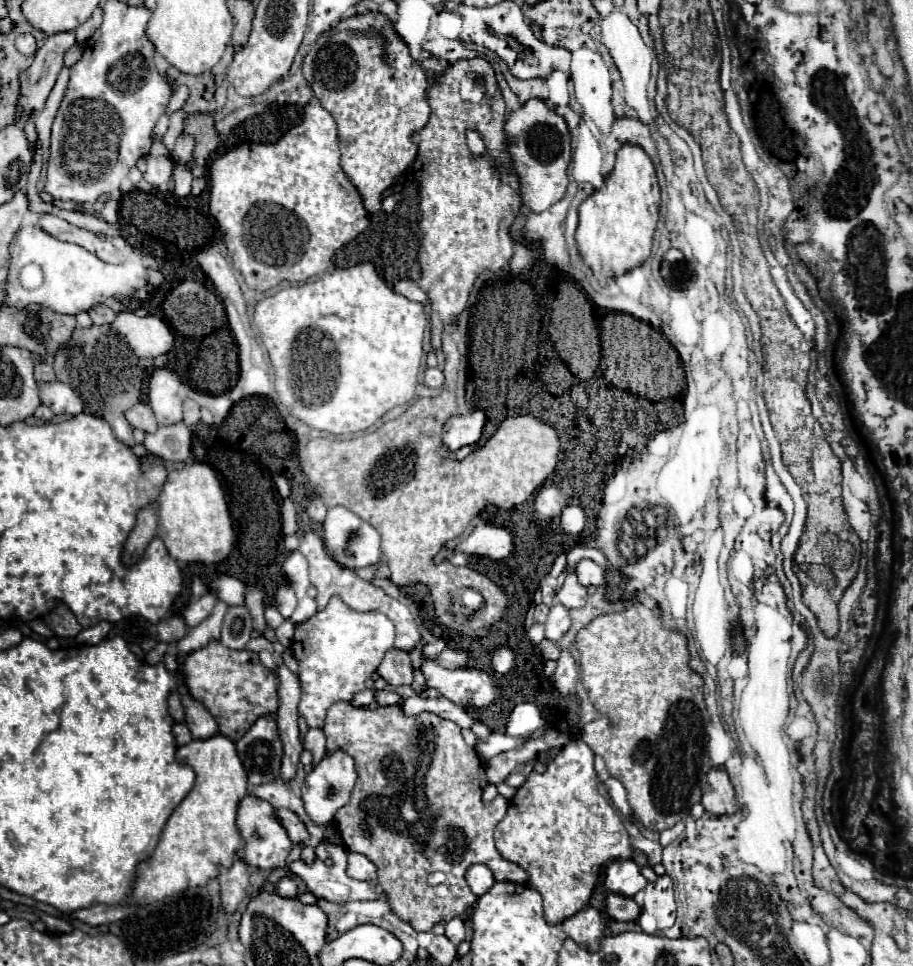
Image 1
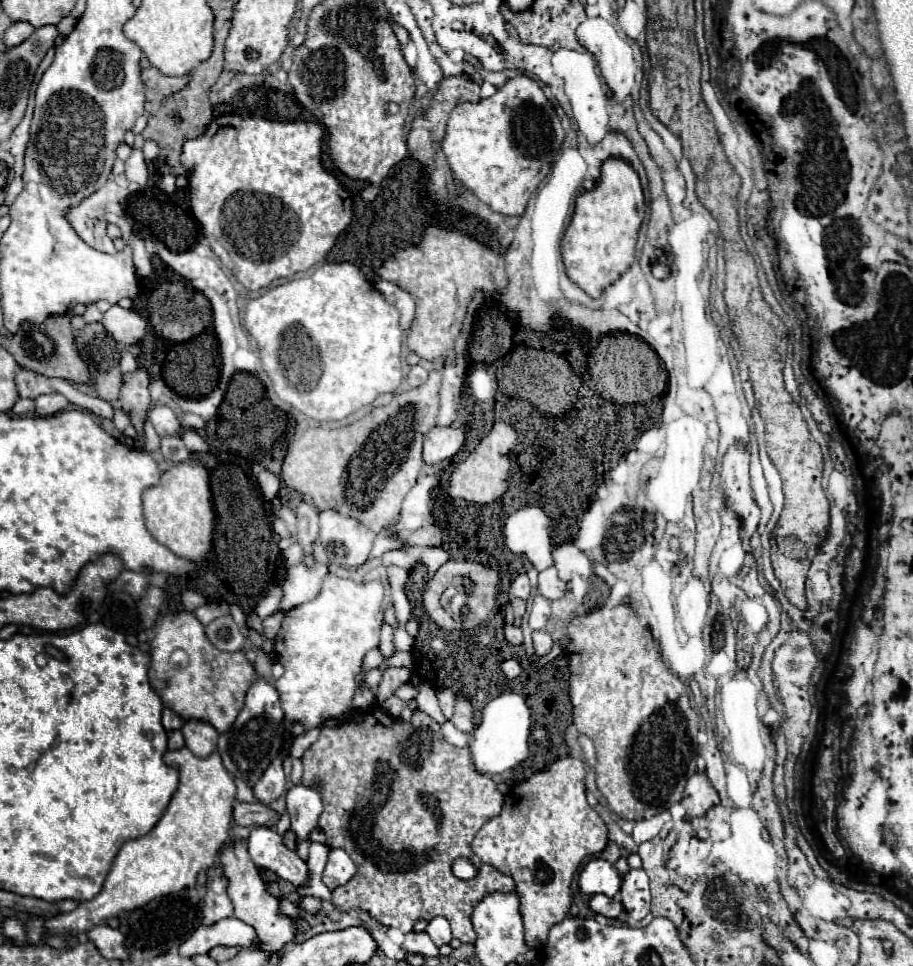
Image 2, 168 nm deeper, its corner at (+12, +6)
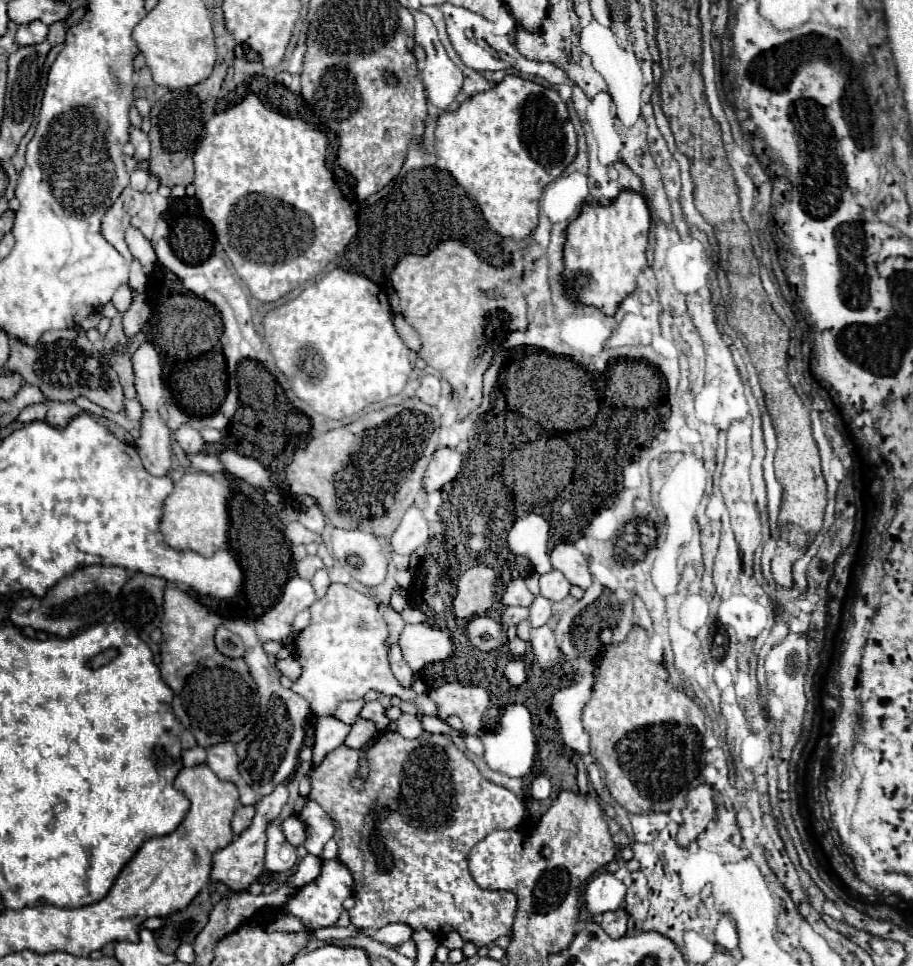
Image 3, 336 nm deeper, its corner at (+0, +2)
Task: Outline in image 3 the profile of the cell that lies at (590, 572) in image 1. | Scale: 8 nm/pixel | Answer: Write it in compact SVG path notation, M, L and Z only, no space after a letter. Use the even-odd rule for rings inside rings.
M559 543L551 551L553 569L561 571L571 585L587 589L591 585L591 573L583 553L575 549L573 543Z

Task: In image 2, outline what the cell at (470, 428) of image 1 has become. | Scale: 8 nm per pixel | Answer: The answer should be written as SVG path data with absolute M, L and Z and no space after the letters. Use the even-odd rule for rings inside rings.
M459 423L447 427L433 427L425 435L425 445L423 445L425 463L439 463L451 459L461 449L465 437L467 437L467 427Z

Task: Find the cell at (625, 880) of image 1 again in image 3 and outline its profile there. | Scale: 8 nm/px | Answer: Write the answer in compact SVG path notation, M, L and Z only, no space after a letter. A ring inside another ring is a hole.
M601 873L585 887L585 909L591 915L603 915L615 911L625 901L625 883L613 873Z

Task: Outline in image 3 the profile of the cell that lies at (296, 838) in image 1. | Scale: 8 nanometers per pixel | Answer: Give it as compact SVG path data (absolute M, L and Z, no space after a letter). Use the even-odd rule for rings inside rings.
M239 805L235 815L233 815L233 821L231 821L231 827L233 827L233 833L239 835L243 833L249 825L251 825L251 819L255 815L255 807L245 807L245 805Z

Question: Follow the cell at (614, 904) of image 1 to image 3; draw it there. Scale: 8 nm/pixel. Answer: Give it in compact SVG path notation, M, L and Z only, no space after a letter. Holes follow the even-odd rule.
M617 909L617 911L603 913L603 917L599 919L599 925L607 931L607 935L611 935L613 939L619 939L625 935L625 929L627 929L627 911Z

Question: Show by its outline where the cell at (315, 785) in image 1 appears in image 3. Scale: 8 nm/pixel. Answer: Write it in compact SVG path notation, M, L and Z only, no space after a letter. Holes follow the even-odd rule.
M307 801L305 809L301 811L301 819L307 825L307 841L303 843L307 853L321 857L325 843L333 837L333 821L331 817L319 807L315 801Z

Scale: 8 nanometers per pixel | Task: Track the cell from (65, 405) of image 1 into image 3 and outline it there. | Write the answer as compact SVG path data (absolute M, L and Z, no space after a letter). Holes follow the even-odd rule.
M49 403L45 421L53 427L65 427L73 417L77 417L81 413L83 413L83 409L77 407L75 403Z

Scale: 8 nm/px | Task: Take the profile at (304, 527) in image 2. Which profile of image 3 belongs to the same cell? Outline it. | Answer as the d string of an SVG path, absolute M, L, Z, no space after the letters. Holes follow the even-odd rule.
M313 505L313 507L309 507L307 511L303 511L303 515L301 515L301 523L303 523L307 529L311 529L311 531L321 533L321 531L325 529L327 519L325 519L323 511L321 511L317 505Z

